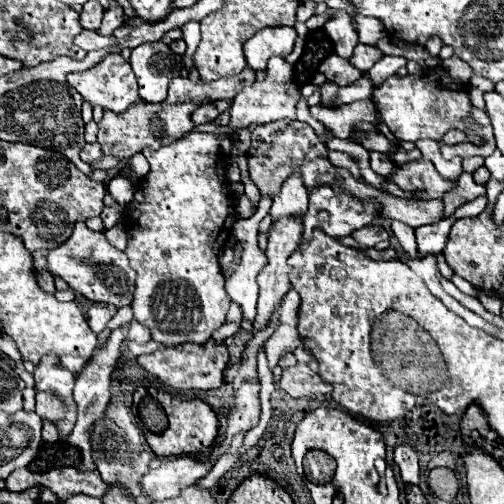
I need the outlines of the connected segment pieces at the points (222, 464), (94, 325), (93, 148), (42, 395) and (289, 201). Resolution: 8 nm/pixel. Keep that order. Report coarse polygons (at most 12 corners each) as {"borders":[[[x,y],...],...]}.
{"borders":[[[224,456],[196,486],[212,490],[212,486],[234,466],[238,456]],[[92,306],[88,324],[96,334],[106,328],[114,310],[108,306]],[[86,144],[80,158],[88,164],[104,156],[100,144]],[[36,392],[36,414],[52,422],[64,404],[50,392]],[[294,172],[274,196],[272,222],[284,216],[304,216],[308,192]]]}

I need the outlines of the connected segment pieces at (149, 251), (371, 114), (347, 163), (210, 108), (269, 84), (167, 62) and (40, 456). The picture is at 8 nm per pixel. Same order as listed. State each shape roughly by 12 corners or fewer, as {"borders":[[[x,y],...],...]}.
{"borders":[[[232,140],[142,150],[126,206],[134,318],[206,344],[230,298]],[[370,98],[338,108],[312,106],[310,114],[336,138],[348,138],[358,122],[376,124]],[[330,152],[332,164],[348,168],[360,178],[356,162],[348,154]],[[230,100],[204,102],[192,112],[192,122],[204,124],[216,120],[230,108]],[[268,60],[266,78],[230,108],[234,130],[296,118],[292,66]],[[164,42],[134,48],[130,64],[146,102],[162,102],[182,56]],[[42,442],[32,472],[78,466],[80,454],[66,442]]]}

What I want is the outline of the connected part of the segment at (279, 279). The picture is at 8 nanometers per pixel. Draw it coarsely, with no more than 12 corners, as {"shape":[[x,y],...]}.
{"shape":[[302,218],[268,232],[268,264],[258,274],[254,328],[264,328],[290,290],[288,256],[298,248]]}

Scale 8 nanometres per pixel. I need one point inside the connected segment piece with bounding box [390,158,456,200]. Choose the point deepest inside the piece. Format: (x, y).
(419, 177)

